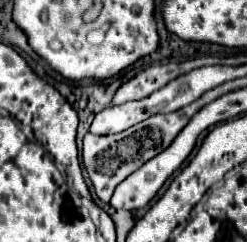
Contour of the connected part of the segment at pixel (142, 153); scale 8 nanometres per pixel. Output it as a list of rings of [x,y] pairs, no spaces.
[[[225,83],[221,87],[215,87],[213,91],[207,91],[201,99],[197,99],[197,103],[191,103],[189,107],[183,107],[181,111],[175,111],[169,115],[155,115],[153,119],[145,119],[145,123],[131,127],[129,131],[123,131],[121,135],[97,137],[97,135],[87,133],[83,139],[83,165],[85,165],[87,175],[95,187],[97,197],[103,203],[109,203],[115,187],[125,177],[129,177],[133,171],[137,171],[141,165],[145,165],[149,159],[153,159],[163,149],[167,149],[199,109],[203,109],[205,105],[209,105],[211,101],[215,101],[223,95],[225,95]]]

